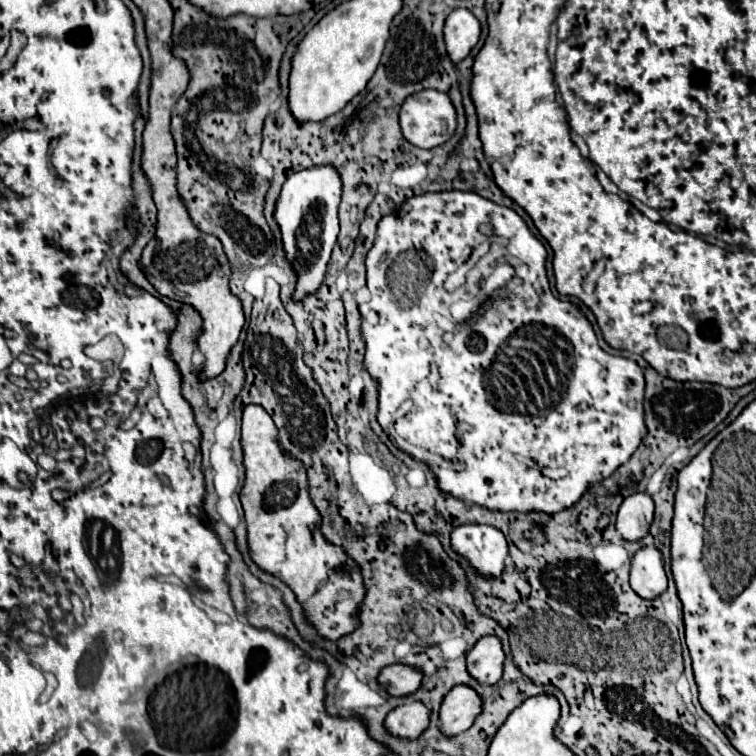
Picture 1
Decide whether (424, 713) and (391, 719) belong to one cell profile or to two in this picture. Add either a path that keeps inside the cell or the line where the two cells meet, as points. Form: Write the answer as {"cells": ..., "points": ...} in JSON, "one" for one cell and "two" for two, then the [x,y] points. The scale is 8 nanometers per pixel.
{"cells":"one","points":[[407,710]]}

